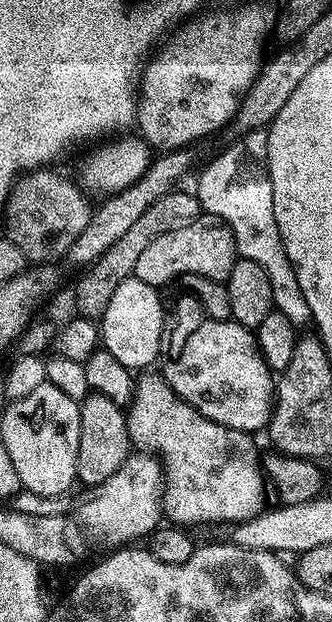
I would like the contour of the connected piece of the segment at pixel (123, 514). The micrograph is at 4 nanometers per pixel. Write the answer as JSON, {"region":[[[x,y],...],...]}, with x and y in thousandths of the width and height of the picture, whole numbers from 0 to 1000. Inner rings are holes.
{"region":[[[401,728],[325,770],[310,770],[238,815],[238,834],[316,871],[383,873],[452,862],[485,841],[488,743],[455,728]]]}

